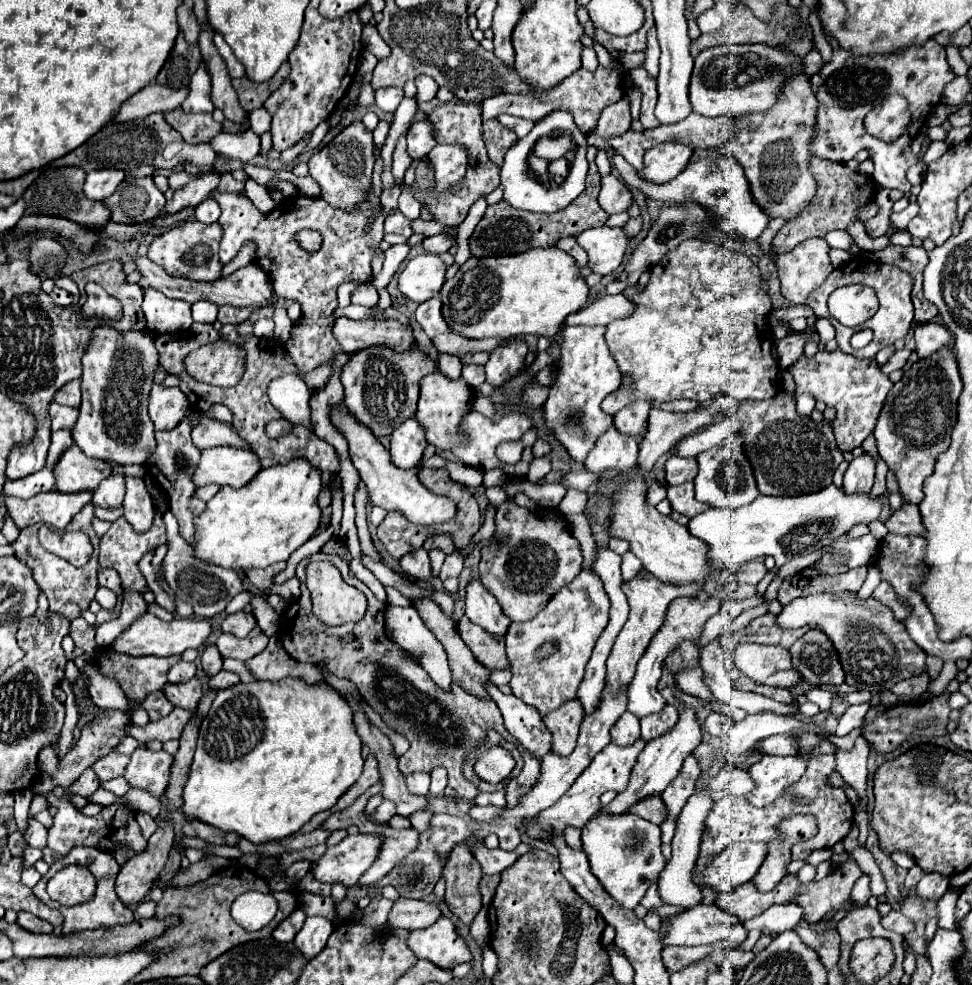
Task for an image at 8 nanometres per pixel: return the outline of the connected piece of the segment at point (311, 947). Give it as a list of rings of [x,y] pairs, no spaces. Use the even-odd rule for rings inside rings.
[[[320,916],[306,918],[302,930],[294,938],[294,946],[300,950],[304,960],[312,960],[326,946],[326,940],[332,934],[332,930],[334,928],[328,918],[320,918]]]

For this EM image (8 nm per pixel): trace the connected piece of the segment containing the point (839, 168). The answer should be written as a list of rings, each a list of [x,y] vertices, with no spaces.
[[[812,158],[810,168],[812,168],[812,176],[818,184],[816,194],[814,194],[812,202],[808,204],[808,208],[804,208],[804,212],[800,212],[800,216],[796,216],[796,220],[786,222],[782,226],[782,230],[774,236],[772,250],[778,254],[790,252],[792,248],[796,248],[796,244],[800,244],[808,238],[818,238],[818,236],[824,236],[826,232],[838,230],[838,228],[844,230],[850,222],[856,220],[856,208],[866,204],[874,194],[874,180],[868,176],[862,176],[858,172],[852,172],[846,164]]]

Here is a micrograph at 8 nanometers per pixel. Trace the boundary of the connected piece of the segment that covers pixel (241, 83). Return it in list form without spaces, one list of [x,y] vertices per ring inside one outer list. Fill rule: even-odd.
[[[284,62],[278,72],[264,84],[256,84],[256,82],[250,82],[248,78],[238,78],[238,80],[232,80],[232,86],[234,90],[238,92],[238,98],[240,98],[240,104],[246,112],[254,110],[254,108],[260,108],[266,98],[284,82],[284,78],[288,76],[288,62]]]

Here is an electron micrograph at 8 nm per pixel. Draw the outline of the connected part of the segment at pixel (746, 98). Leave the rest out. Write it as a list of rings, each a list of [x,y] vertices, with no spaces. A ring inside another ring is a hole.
[[[764,44],[706,48],[694,60],[694,72],[688,86],[692,112],[708,118],[764,112],[776,104],[782,84],[796,70],[802,70],[800,56]]]

